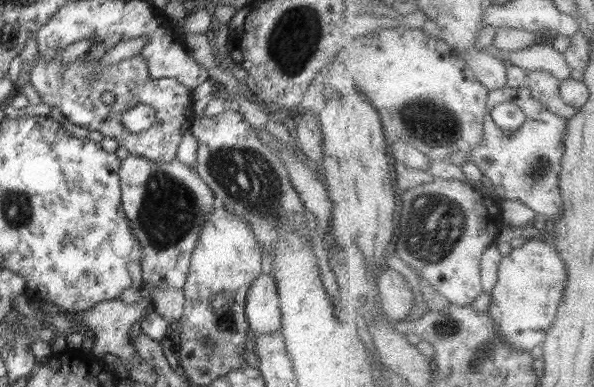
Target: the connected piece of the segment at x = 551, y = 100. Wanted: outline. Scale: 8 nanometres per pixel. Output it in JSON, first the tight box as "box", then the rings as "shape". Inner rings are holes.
{"box":[528,71,572,119],"shape":[[[530,71],[529,72],[530,83],[528,86],[537,90],[534,95],[545,103],[546,107],[549,107],[550,111],[557,113],[558,115],[566,115],[568,119],[572,116],[571,105],[565,102],[565,99],[558,91],[563,82],[558,79],[554,74],[549,71]]]}

